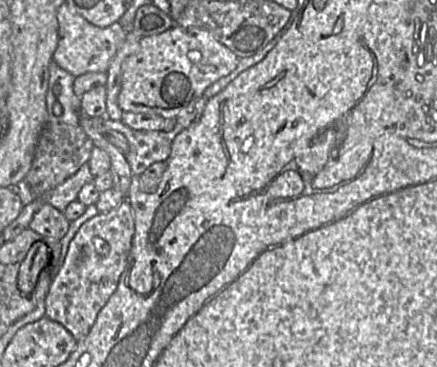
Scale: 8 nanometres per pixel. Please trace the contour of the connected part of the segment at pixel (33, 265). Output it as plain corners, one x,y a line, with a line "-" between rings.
44,241
34,242
18,271
17,286
22,293
35,293
39,275
47,264
48,245

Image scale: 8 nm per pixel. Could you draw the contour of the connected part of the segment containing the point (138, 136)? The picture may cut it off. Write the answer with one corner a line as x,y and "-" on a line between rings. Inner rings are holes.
105,116
105,127
120,132
125,136
129,143
129,152
125,154
132,175
139,176
151,164
155,162
166,162
171,152
171,144
177,134
171,131
138,131
131,129
121,122
121,120
112,120

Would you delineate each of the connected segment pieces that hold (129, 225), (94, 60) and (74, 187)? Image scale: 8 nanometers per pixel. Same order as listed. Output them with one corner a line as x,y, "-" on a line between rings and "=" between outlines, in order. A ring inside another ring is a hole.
124,199
109,212
98,213
85,221
70,241
64,261
45,298
45,316
61,324
76,341
87,335
97,314
116,290
127,264
134,232
132,208
=
66,2
59,7
57,18
59,42
53,61
75,78
90,72
106,72
126,37
126,30
121,23
117,21
104,28
95,26
72,11
=
85,163
75,174
48,193
45,196
45,202
63,212
69,203
77,200
81,188
93,179
94,176
90,172
89,164

